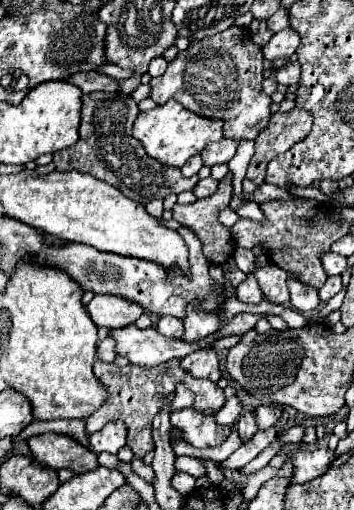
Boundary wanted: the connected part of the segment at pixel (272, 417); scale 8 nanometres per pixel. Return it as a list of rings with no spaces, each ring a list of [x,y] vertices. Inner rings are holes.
[[[258,406],[256,408],[256,418],[258,418],[258,428],[266,430],[274,426],[282,416],[282,406]]]

